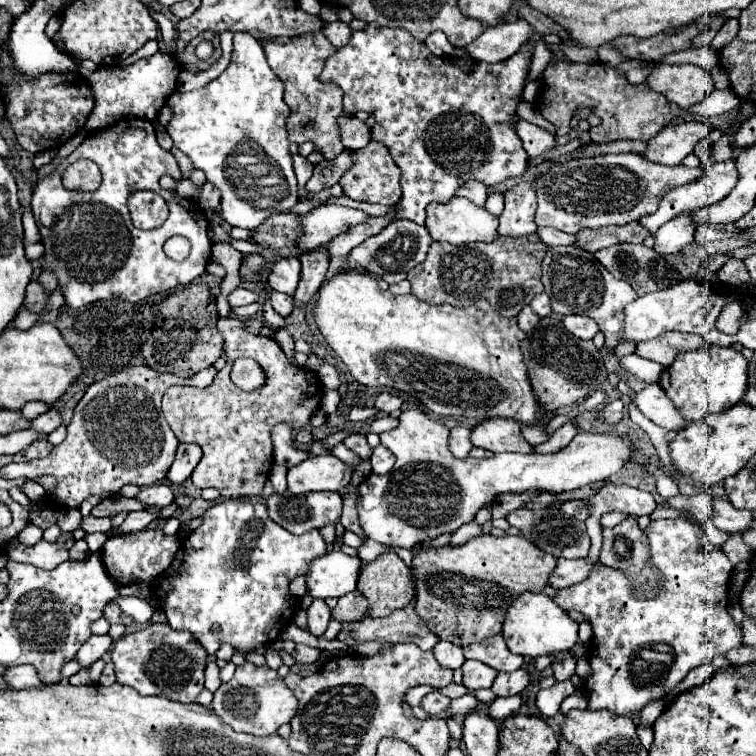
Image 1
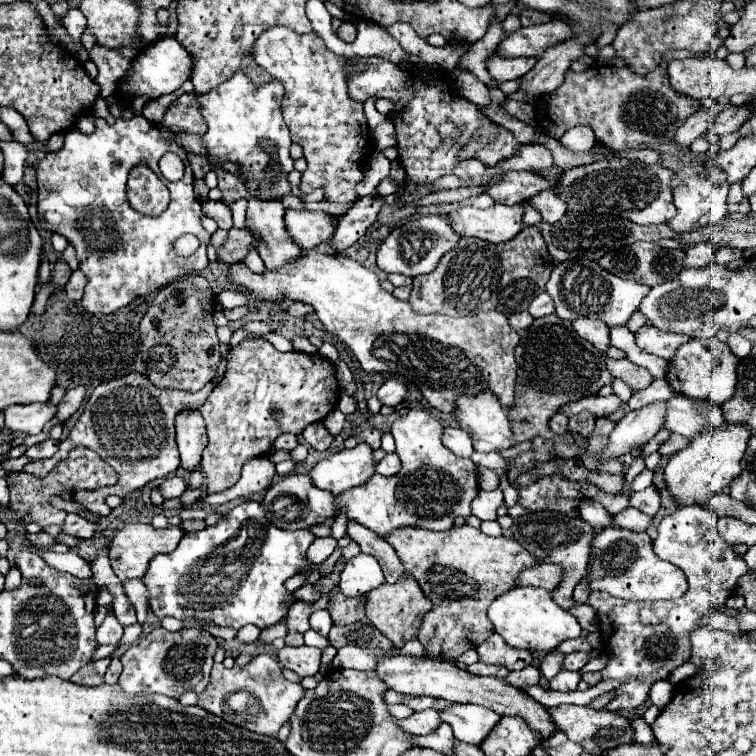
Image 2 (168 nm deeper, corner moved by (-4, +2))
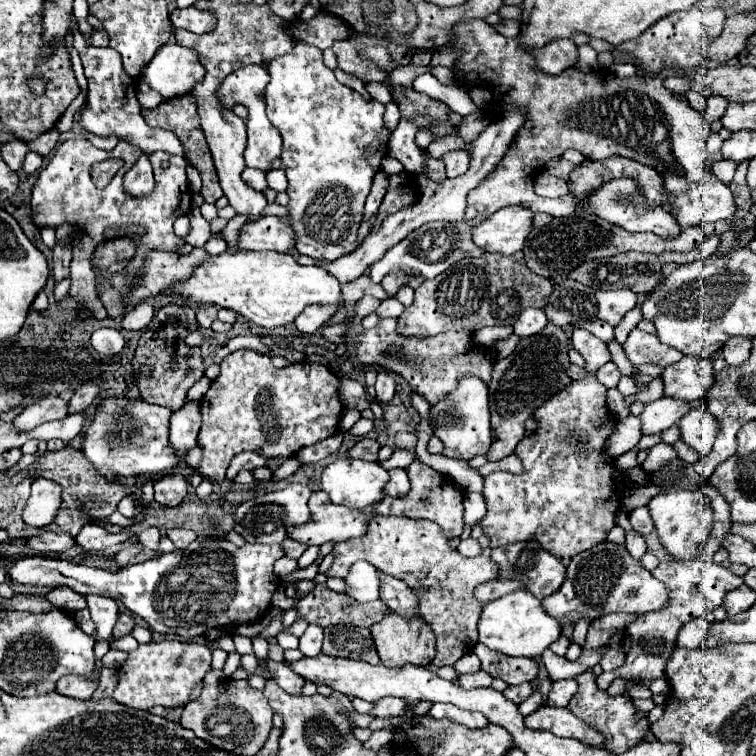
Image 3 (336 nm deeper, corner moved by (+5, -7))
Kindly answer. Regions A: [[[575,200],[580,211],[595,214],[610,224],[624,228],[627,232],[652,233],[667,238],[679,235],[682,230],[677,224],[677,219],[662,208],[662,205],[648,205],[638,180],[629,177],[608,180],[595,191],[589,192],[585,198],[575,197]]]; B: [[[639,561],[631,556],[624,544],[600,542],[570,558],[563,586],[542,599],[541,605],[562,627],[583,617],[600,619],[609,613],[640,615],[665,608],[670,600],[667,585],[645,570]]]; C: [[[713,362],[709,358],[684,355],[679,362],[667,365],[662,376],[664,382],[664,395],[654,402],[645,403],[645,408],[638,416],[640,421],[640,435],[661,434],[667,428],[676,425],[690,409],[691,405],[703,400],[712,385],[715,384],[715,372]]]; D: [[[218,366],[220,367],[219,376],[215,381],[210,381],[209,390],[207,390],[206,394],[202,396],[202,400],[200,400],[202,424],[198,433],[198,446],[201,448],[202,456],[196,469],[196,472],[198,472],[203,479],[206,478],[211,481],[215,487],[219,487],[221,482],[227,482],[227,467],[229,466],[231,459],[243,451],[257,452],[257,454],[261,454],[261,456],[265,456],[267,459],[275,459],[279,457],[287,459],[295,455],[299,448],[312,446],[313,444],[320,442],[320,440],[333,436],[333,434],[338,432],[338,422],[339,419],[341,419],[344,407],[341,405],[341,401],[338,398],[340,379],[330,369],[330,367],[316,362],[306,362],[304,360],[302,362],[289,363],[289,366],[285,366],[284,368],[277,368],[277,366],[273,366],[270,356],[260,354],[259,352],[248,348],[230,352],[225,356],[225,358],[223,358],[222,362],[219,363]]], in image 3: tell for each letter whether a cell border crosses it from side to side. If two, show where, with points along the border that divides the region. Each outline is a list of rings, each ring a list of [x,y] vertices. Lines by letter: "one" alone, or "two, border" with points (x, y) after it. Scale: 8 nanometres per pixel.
A: one
B: one
C: two, border (664, 395), (682, 399), (691, 404)
D: one

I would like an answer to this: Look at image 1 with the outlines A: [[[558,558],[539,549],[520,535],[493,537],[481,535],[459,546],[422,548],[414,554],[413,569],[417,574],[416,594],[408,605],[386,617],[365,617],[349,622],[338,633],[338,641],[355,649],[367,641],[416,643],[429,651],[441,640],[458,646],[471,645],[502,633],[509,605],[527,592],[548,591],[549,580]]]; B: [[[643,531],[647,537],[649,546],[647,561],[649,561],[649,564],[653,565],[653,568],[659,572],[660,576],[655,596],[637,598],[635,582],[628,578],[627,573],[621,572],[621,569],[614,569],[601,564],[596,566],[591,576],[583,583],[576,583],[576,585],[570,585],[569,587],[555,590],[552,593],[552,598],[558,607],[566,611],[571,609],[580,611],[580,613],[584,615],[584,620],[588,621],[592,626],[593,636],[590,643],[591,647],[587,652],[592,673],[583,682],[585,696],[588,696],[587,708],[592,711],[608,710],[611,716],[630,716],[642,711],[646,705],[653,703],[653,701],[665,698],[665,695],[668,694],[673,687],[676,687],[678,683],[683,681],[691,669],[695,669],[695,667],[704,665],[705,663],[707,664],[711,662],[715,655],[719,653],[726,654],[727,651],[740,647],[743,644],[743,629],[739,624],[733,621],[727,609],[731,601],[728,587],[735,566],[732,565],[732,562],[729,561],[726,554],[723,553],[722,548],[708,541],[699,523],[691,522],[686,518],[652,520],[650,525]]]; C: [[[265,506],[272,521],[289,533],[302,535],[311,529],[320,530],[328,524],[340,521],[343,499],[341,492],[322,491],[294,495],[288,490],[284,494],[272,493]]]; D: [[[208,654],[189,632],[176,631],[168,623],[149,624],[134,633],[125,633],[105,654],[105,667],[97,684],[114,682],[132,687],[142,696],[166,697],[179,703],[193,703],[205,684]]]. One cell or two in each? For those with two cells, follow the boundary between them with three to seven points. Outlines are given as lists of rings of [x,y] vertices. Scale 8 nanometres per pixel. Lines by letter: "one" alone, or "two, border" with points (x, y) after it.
A: two, border (415, 596), (415, 611), (441, 639)
B: one
C: one
D: two, border (110, 653), (114, 667), (116, 681)

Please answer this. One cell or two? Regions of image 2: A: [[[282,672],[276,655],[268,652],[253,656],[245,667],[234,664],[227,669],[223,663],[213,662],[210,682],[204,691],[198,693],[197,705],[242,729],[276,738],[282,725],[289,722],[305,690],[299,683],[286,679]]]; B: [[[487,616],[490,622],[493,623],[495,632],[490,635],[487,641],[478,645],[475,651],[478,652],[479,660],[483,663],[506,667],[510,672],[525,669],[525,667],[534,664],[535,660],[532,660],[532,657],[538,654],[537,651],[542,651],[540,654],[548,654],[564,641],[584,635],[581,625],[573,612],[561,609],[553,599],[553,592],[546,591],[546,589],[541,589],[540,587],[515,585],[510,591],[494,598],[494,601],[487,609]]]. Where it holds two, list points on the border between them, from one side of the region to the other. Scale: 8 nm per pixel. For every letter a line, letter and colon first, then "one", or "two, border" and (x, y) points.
A: one
B: two, border (495, 632), (512, 647), (526, 648), (535, 653)

